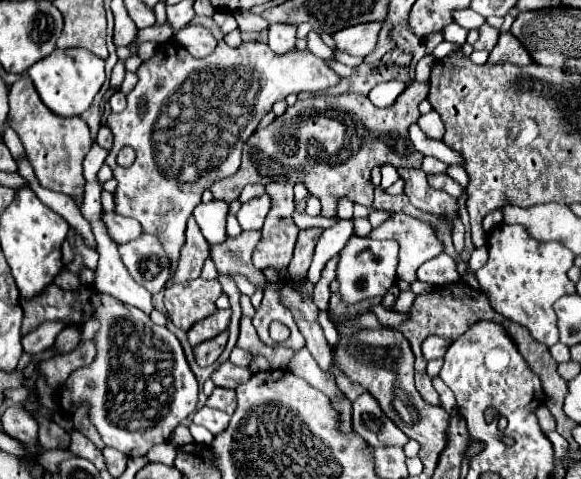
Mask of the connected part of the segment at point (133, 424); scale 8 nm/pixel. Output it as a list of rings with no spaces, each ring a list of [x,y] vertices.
[[[55,284],[49,285],[41,295],[33,299],[21,299],[23,320],[21,335],[36,330],[45,321],[61,321],[65,327],[83,327],[90,319],[99,321],[99,331],[93,337],[97,355],[93,363],[73,371],[65,381],[65,389],[73,407],[87,405],[89,421],[97,427],[105,445],[119,449],[127,457],[143,457],[151,445],[169,441],[173,429],[195,411],[197,405],[197,379],[185,359],[179,339],[167,329],[151,323],[137,307],[129,307],[111,295],[105,295],[97,289],[82,286],[76,291],[64,291]]]

